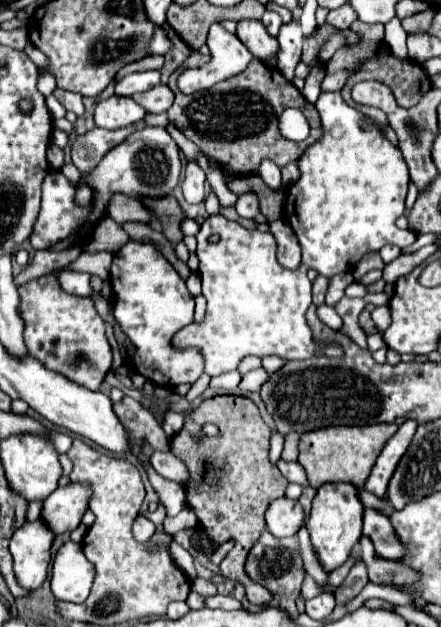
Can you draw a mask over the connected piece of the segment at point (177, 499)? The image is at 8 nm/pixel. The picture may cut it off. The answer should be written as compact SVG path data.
M145 463L145 469L149 473L149 481L151 481L153 489L157 491L160 502L165 506L167 515L177 515L185 507L185 487L173 485L171 481L165 481L161 475L155 473L155 469L149 467L149 463Z

